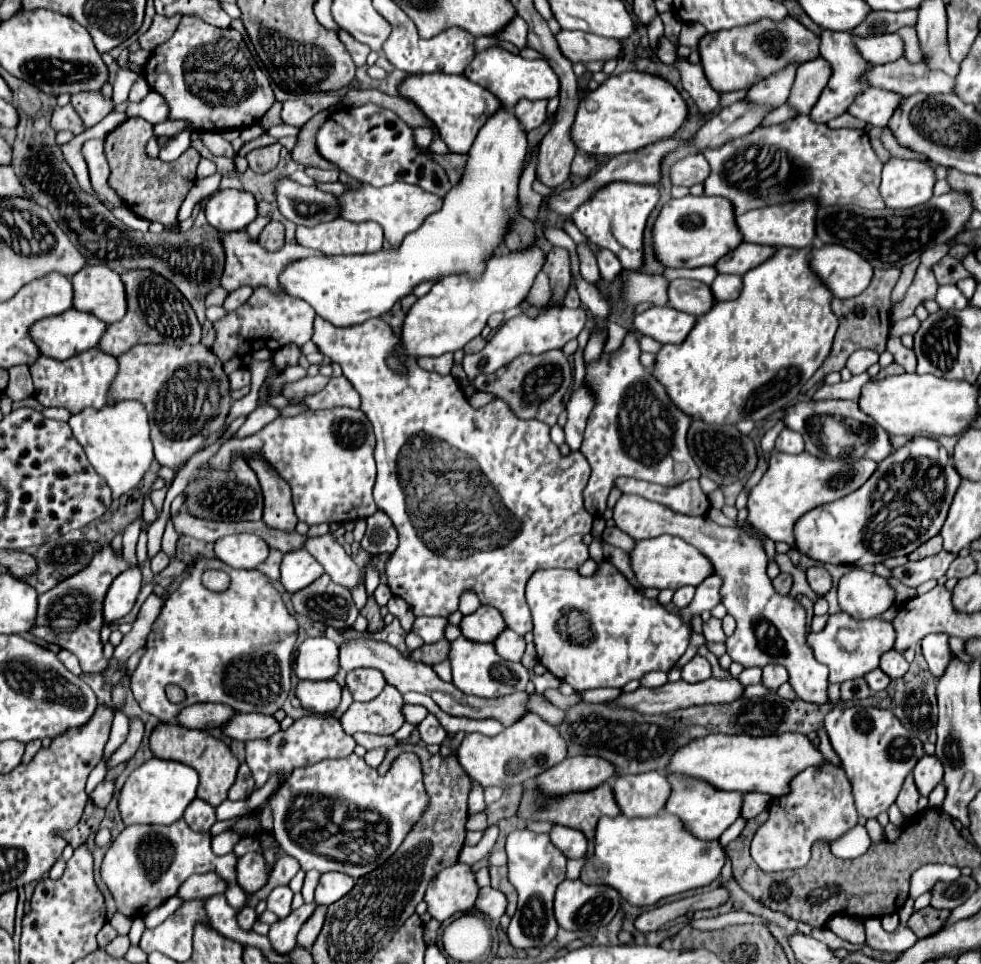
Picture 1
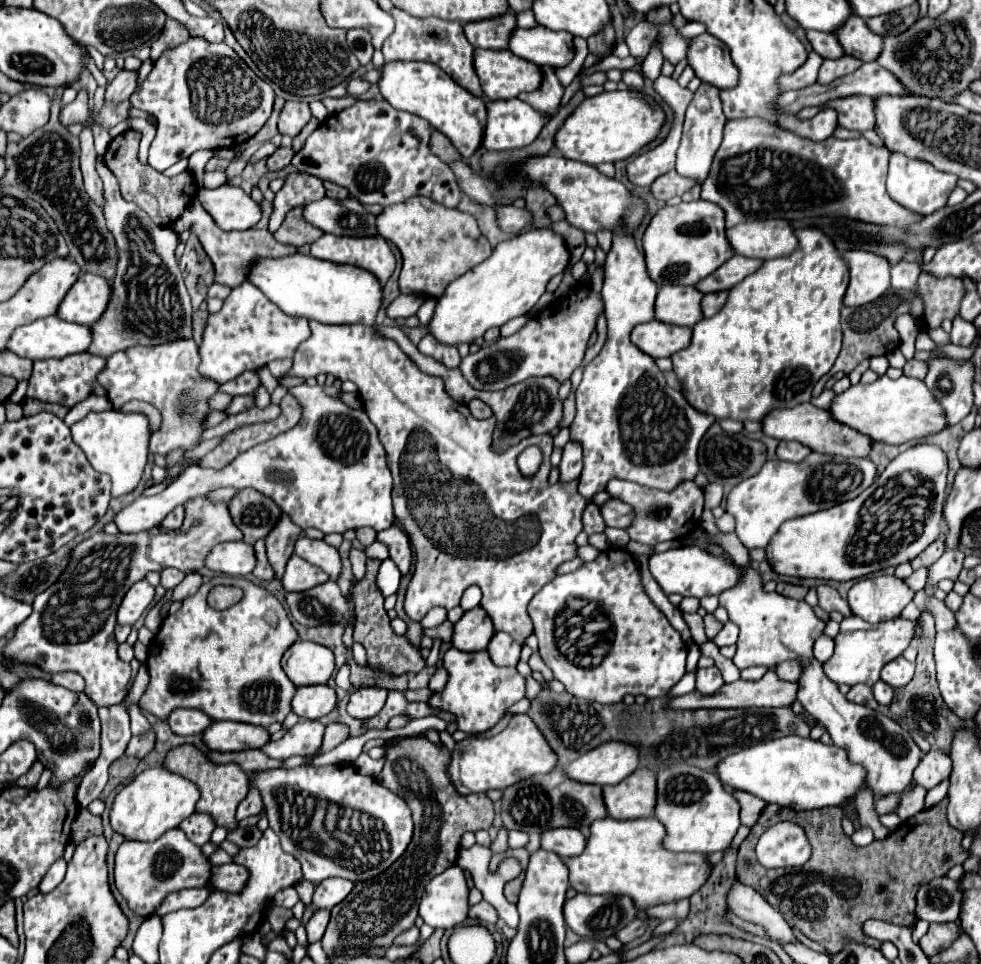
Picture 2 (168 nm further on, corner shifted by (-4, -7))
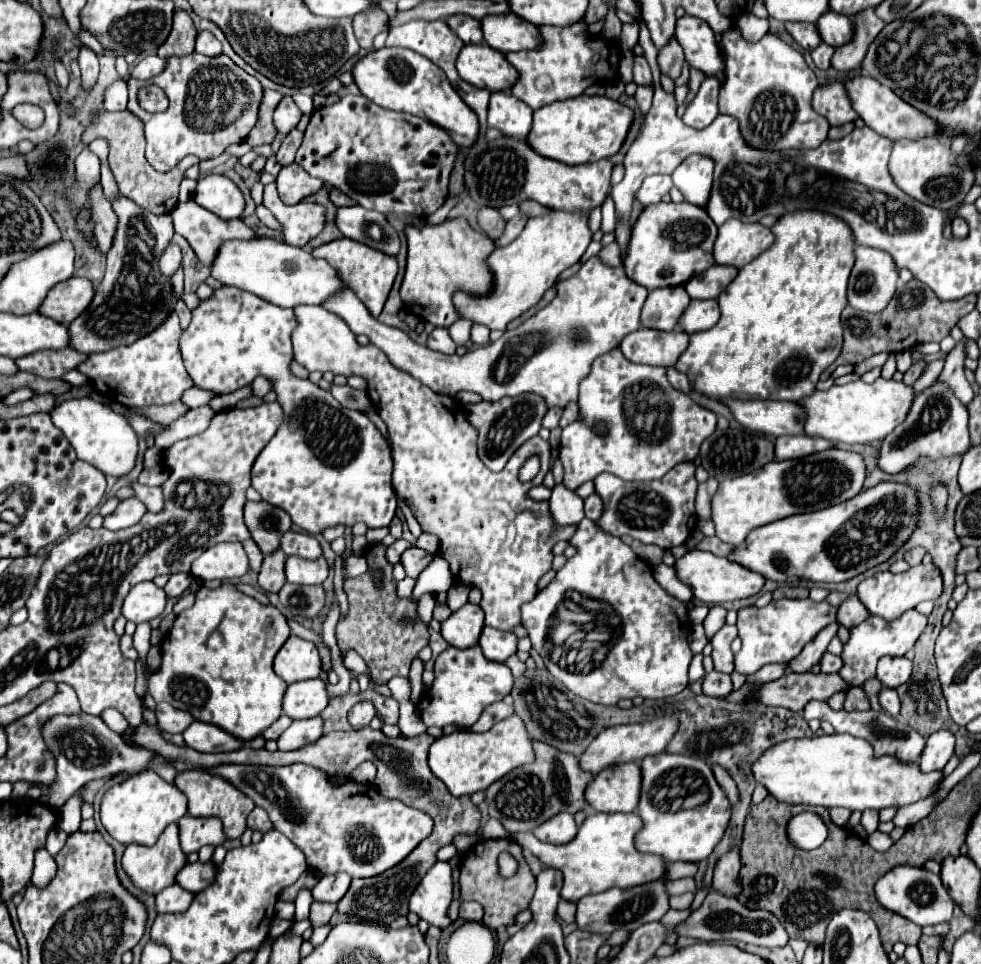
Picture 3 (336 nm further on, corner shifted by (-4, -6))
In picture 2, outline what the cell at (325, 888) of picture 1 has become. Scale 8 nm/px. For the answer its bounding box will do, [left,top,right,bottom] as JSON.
[313,878,353,910]

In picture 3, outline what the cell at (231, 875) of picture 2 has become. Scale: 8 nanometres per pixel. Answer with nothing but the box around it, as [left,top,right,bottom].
[177,861,217,893]

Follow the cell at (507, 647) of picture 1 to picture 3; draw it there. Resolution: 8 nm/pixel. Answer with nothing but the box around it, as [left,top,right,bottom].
[479,627,517,663]

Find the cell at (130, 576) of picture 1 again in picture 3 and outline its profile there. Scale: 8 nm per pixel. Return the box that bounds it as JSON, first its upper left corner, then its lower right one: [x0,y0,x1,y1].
[123,581,167,623]

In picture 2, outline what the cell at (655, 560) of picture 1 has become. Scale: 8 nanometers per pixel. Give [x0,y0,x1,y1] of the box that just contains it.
[649,546,739,600]

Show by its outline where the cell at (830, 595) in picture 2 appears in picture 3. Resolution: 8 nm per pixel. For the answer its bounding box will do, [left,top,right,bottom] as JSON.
[837,597,869,629]

